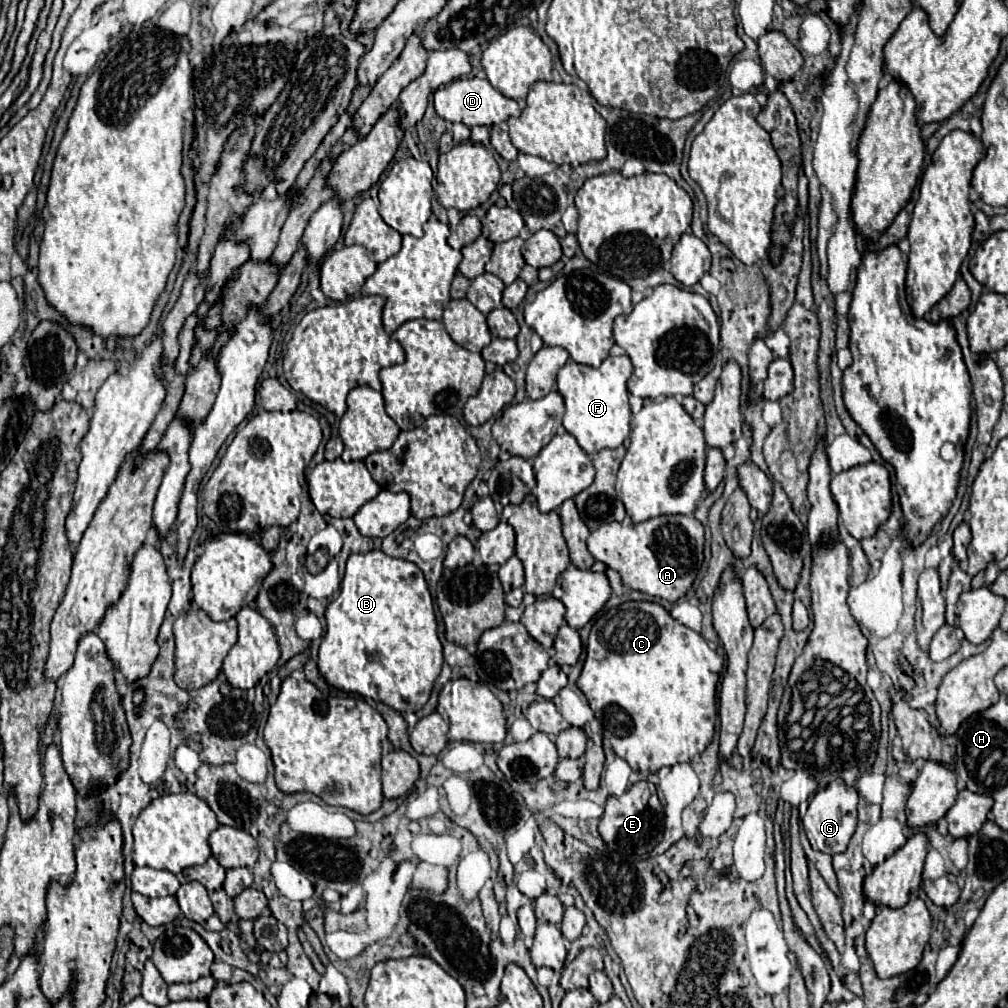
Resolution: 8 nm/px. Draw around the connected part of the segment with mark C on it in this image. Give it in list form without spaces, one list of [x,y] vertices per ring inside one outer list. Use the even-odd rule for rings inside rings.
[[[625,602],[595,620],[577,686],[587,696],[615,754],[635,772],[649,774],[663,766],[691,762],[709,746],[718,718],[715,694],[723,666],[725,660],[709,648],[703,636],[673,620],[663,606],[655,602]]]

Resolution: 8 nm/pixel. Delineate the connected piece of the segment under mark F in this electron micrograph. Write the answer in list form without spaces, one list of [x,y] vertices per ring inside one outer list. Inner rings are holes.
[[[607,356],[599,368],[577,364],[567,360],[567,364],[557,374],[557,388],[565,400],[563,426],[573,434],[579,446],[587,452],[599,452],[603,448],[617,448],[629,436],[629,392],[627,380],[633,372],[631,360],[627,356]]]

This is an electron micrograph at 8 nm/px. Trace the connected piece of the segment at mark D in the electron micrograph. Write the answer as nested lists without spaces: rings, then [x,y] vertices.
[[[459,78],[435,90],[435,110],[447,122],[463,122],[465,126],[495,126],[511,116],[517,116],[519,104],[501,92],[497,92],[489,80],[481,78]]]

